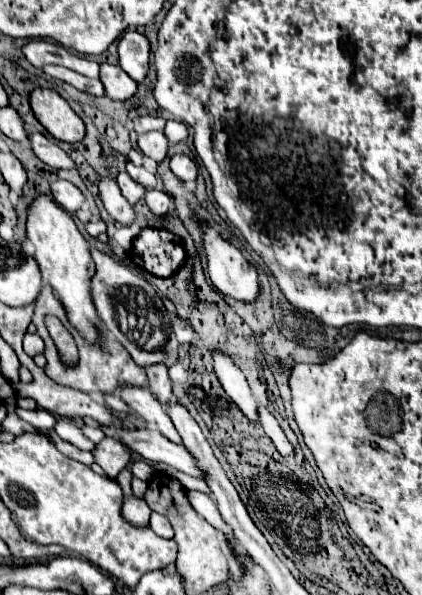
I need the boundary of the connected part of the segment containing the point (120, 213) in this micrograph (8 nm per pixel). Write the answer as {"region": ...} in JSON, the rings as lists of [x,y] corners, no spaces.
{"region":[[[101,178],[99,196],[101,196],[101,200],[105,204],[105,210],[109,212],[111,218],[115,218],[121,224],[133,224],[135,222],[135,210],[127,202],[127,198],[123,198],[123,194],[121,194],[115,180]]]}

